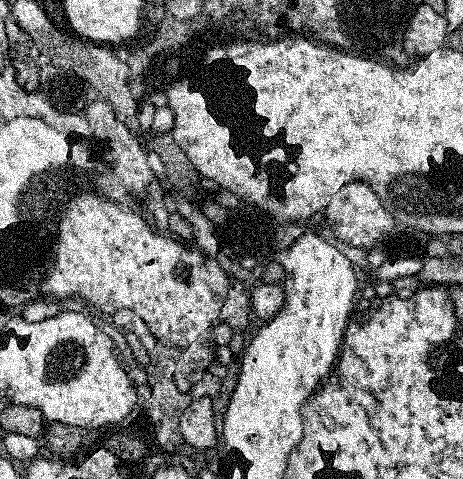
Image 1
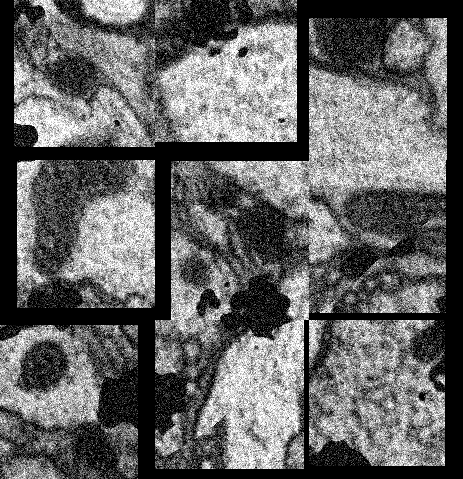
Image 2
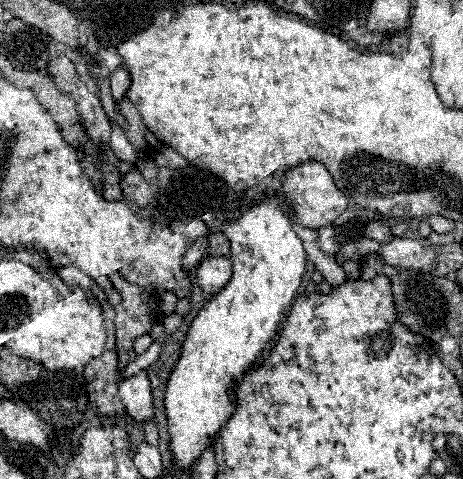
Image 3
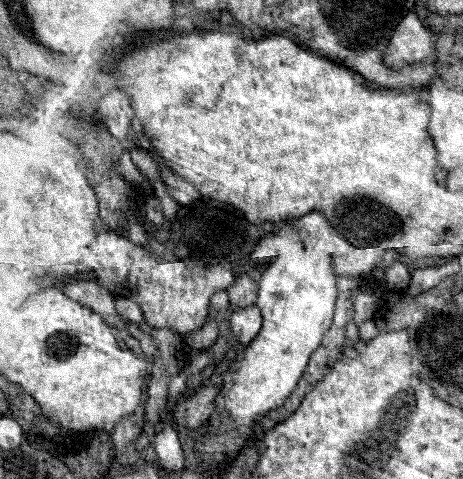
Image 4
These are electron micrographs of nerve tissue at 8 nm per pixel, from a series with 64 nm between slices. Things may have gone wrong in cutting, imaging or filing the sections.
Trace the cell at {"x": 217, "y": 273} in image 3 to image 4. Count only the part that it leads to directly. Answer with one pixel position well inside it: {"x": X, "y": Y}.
{"x": 246, "y": 325}

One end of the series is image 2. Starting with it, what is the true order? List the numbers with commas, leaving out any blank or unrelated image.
2, 1, 3, 4

